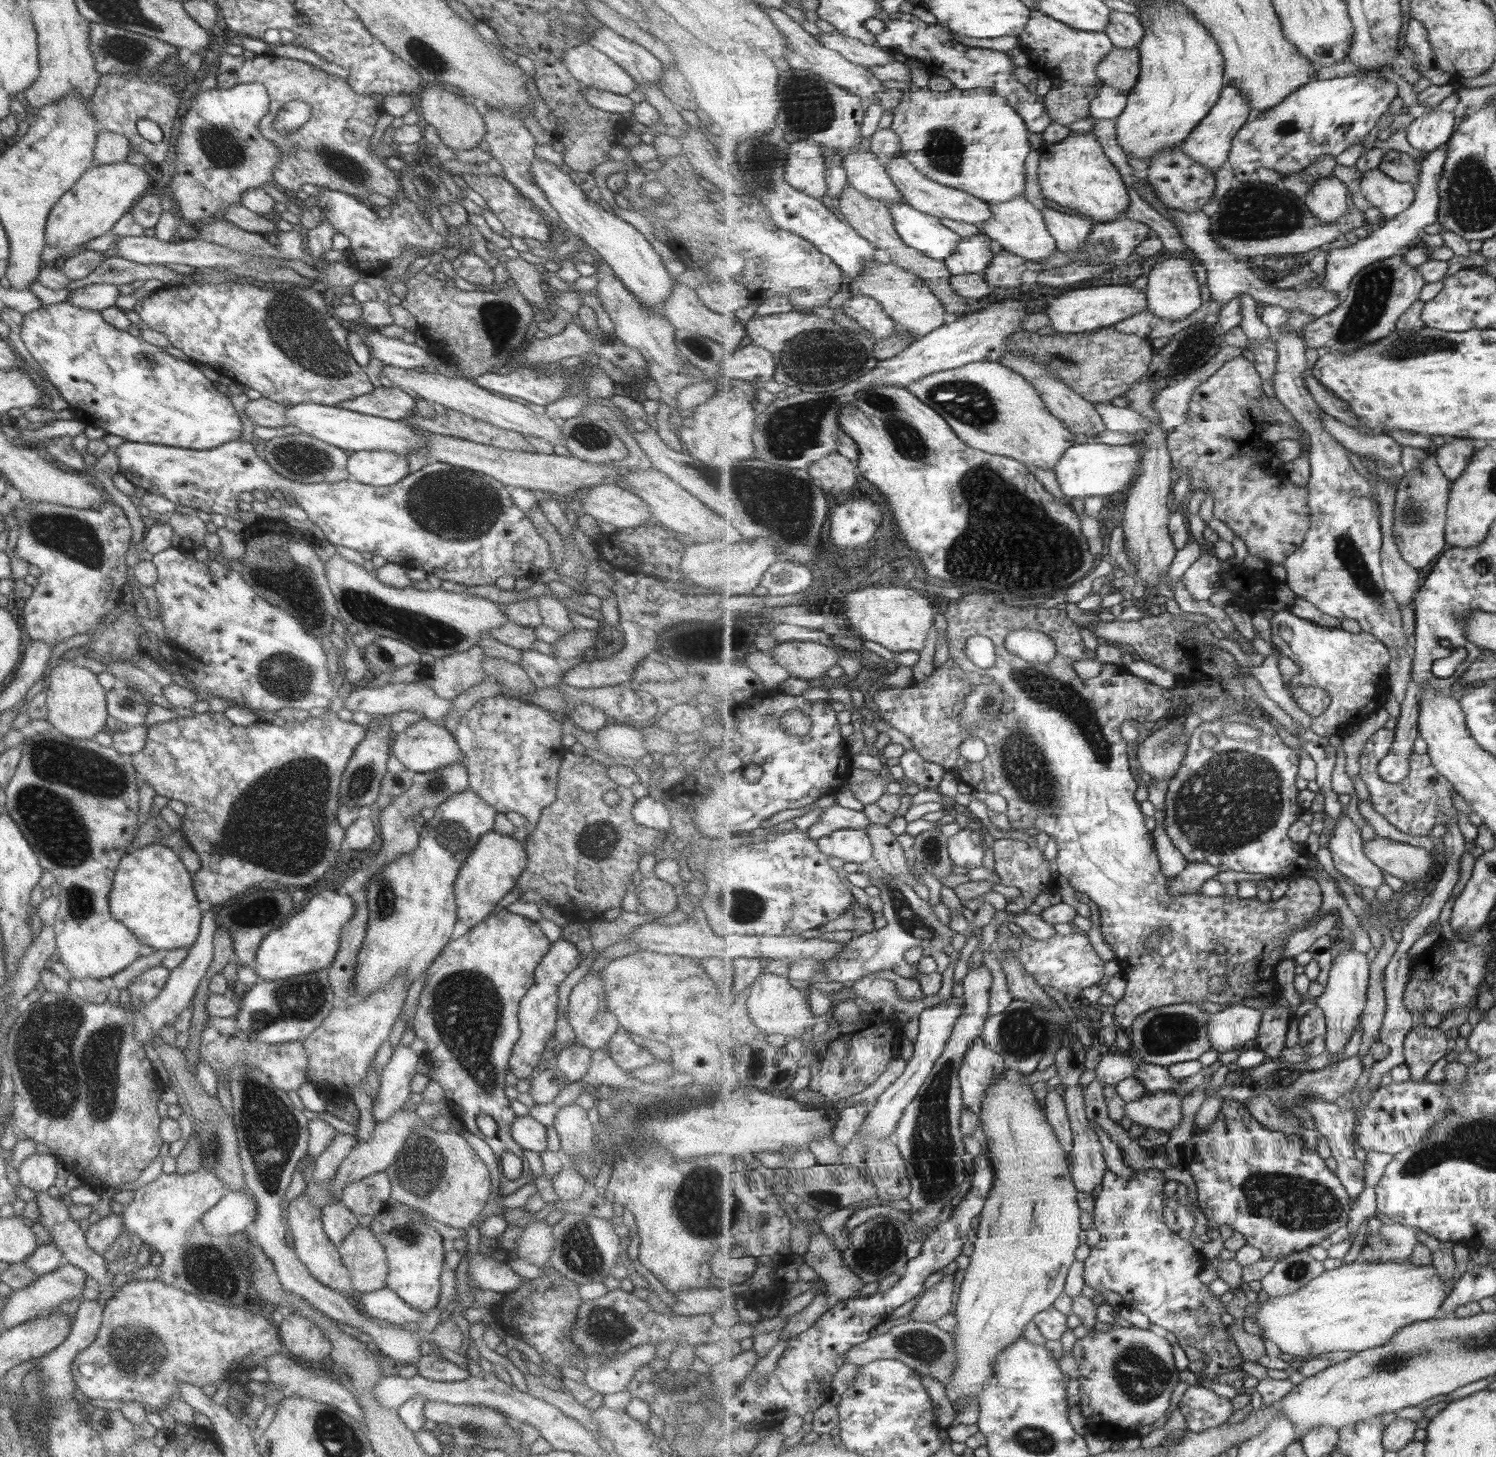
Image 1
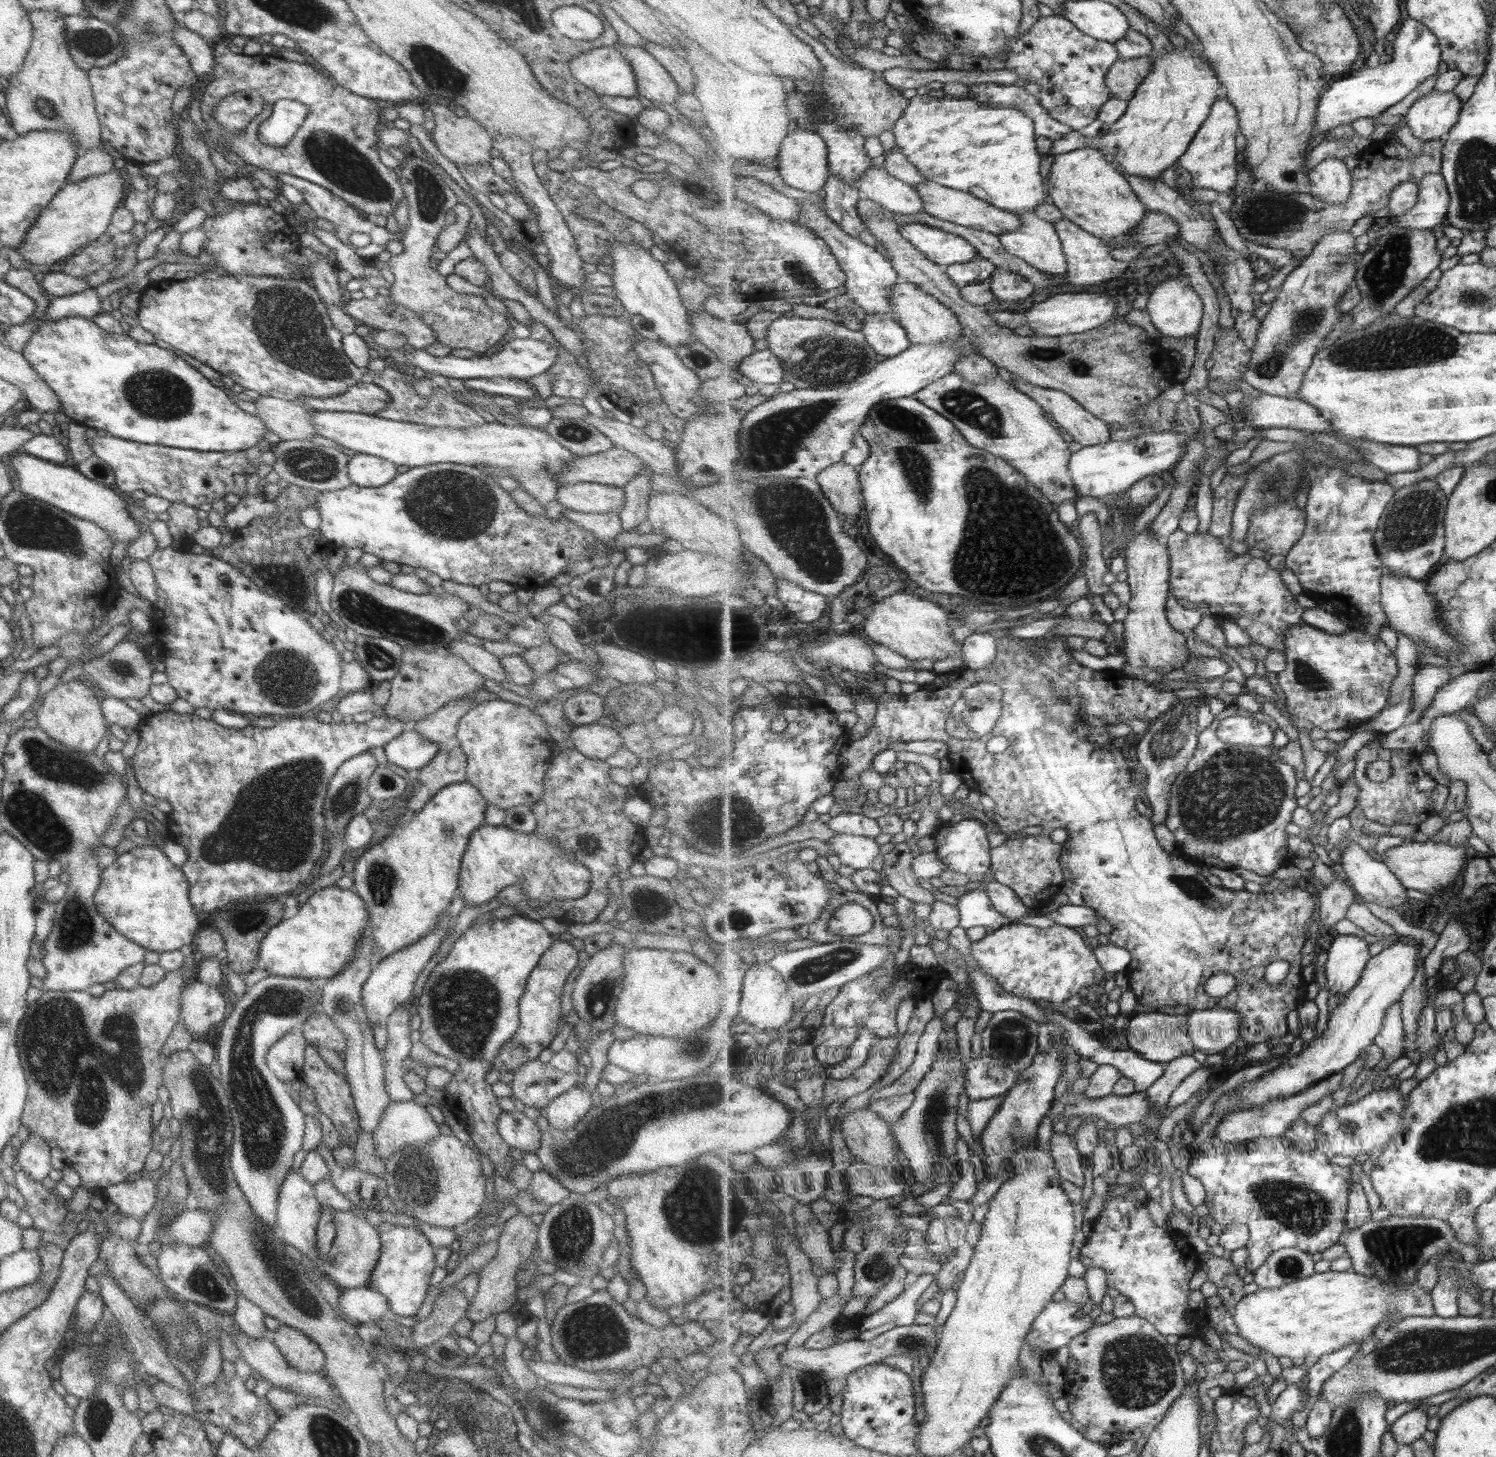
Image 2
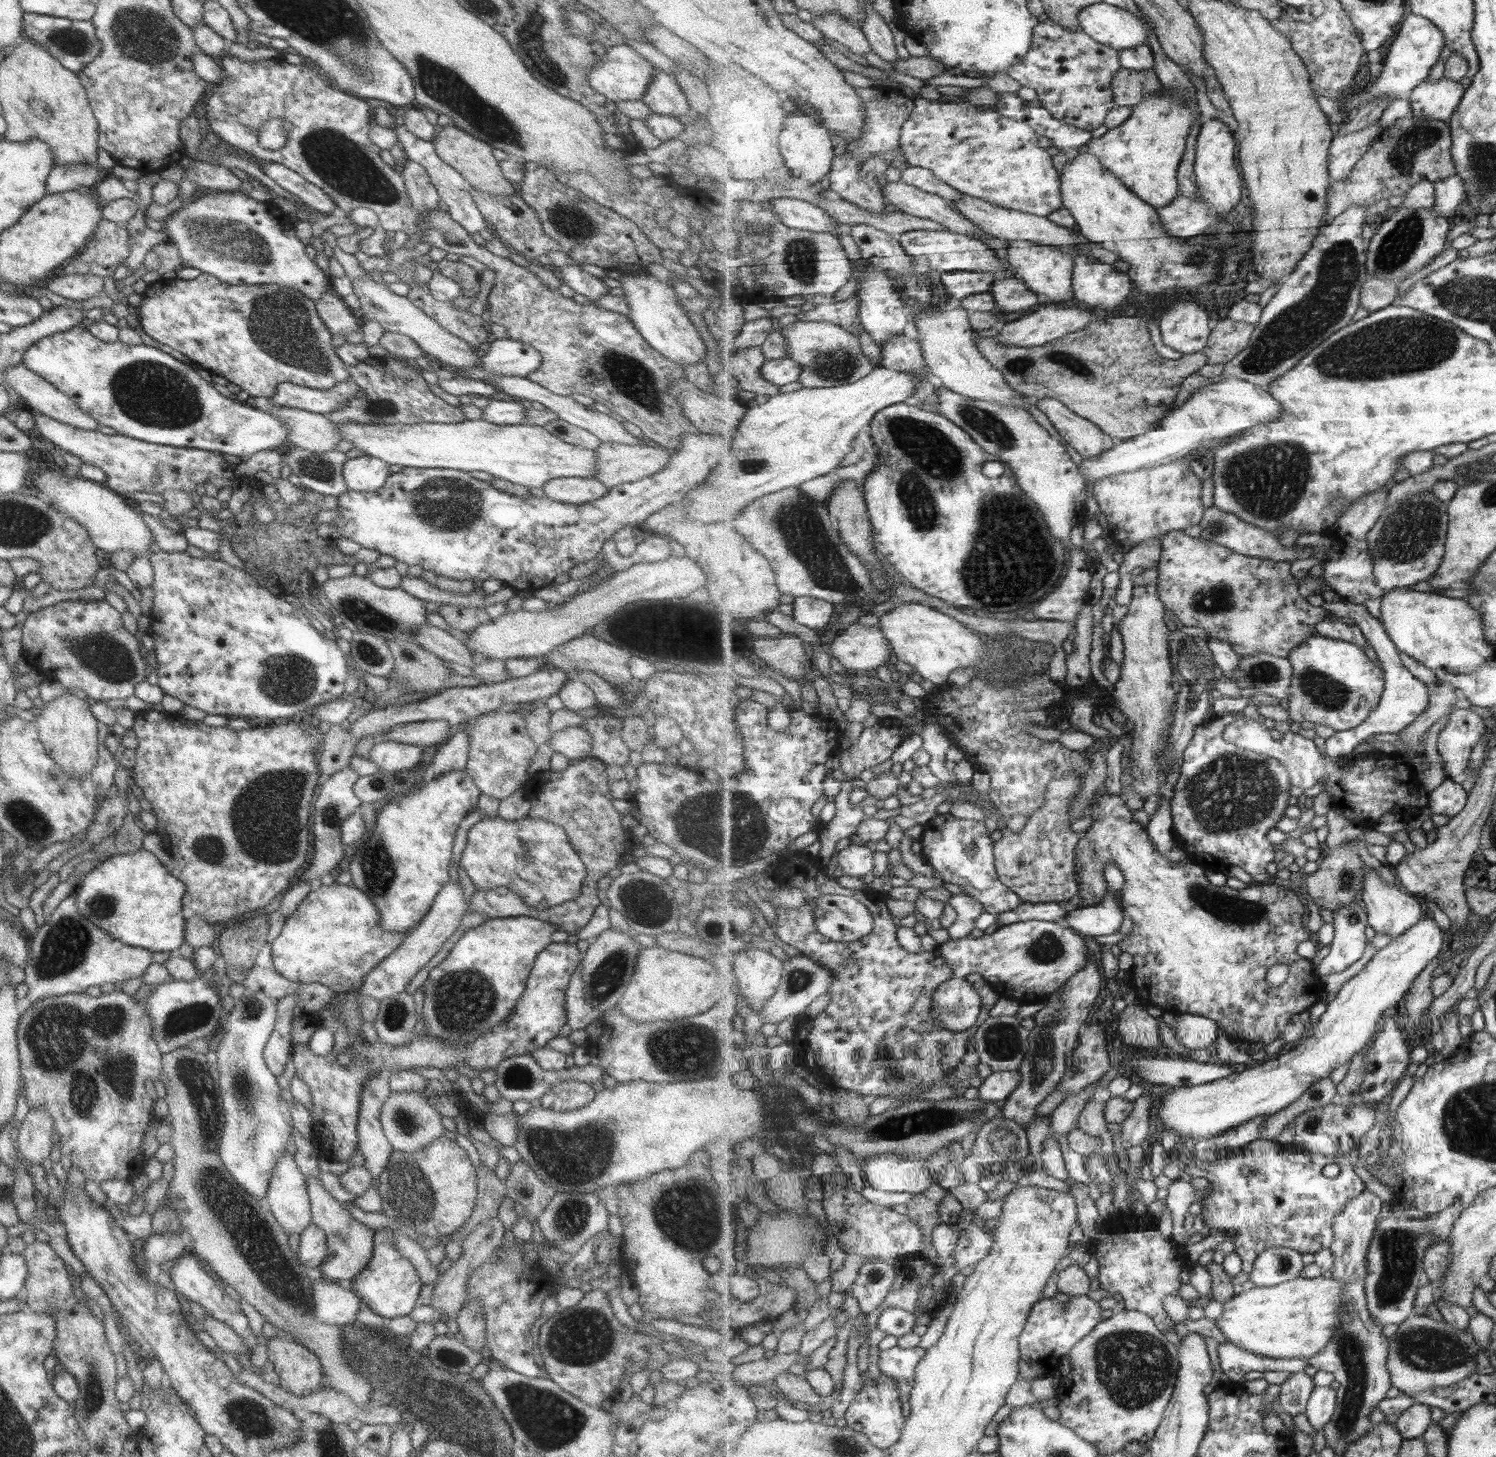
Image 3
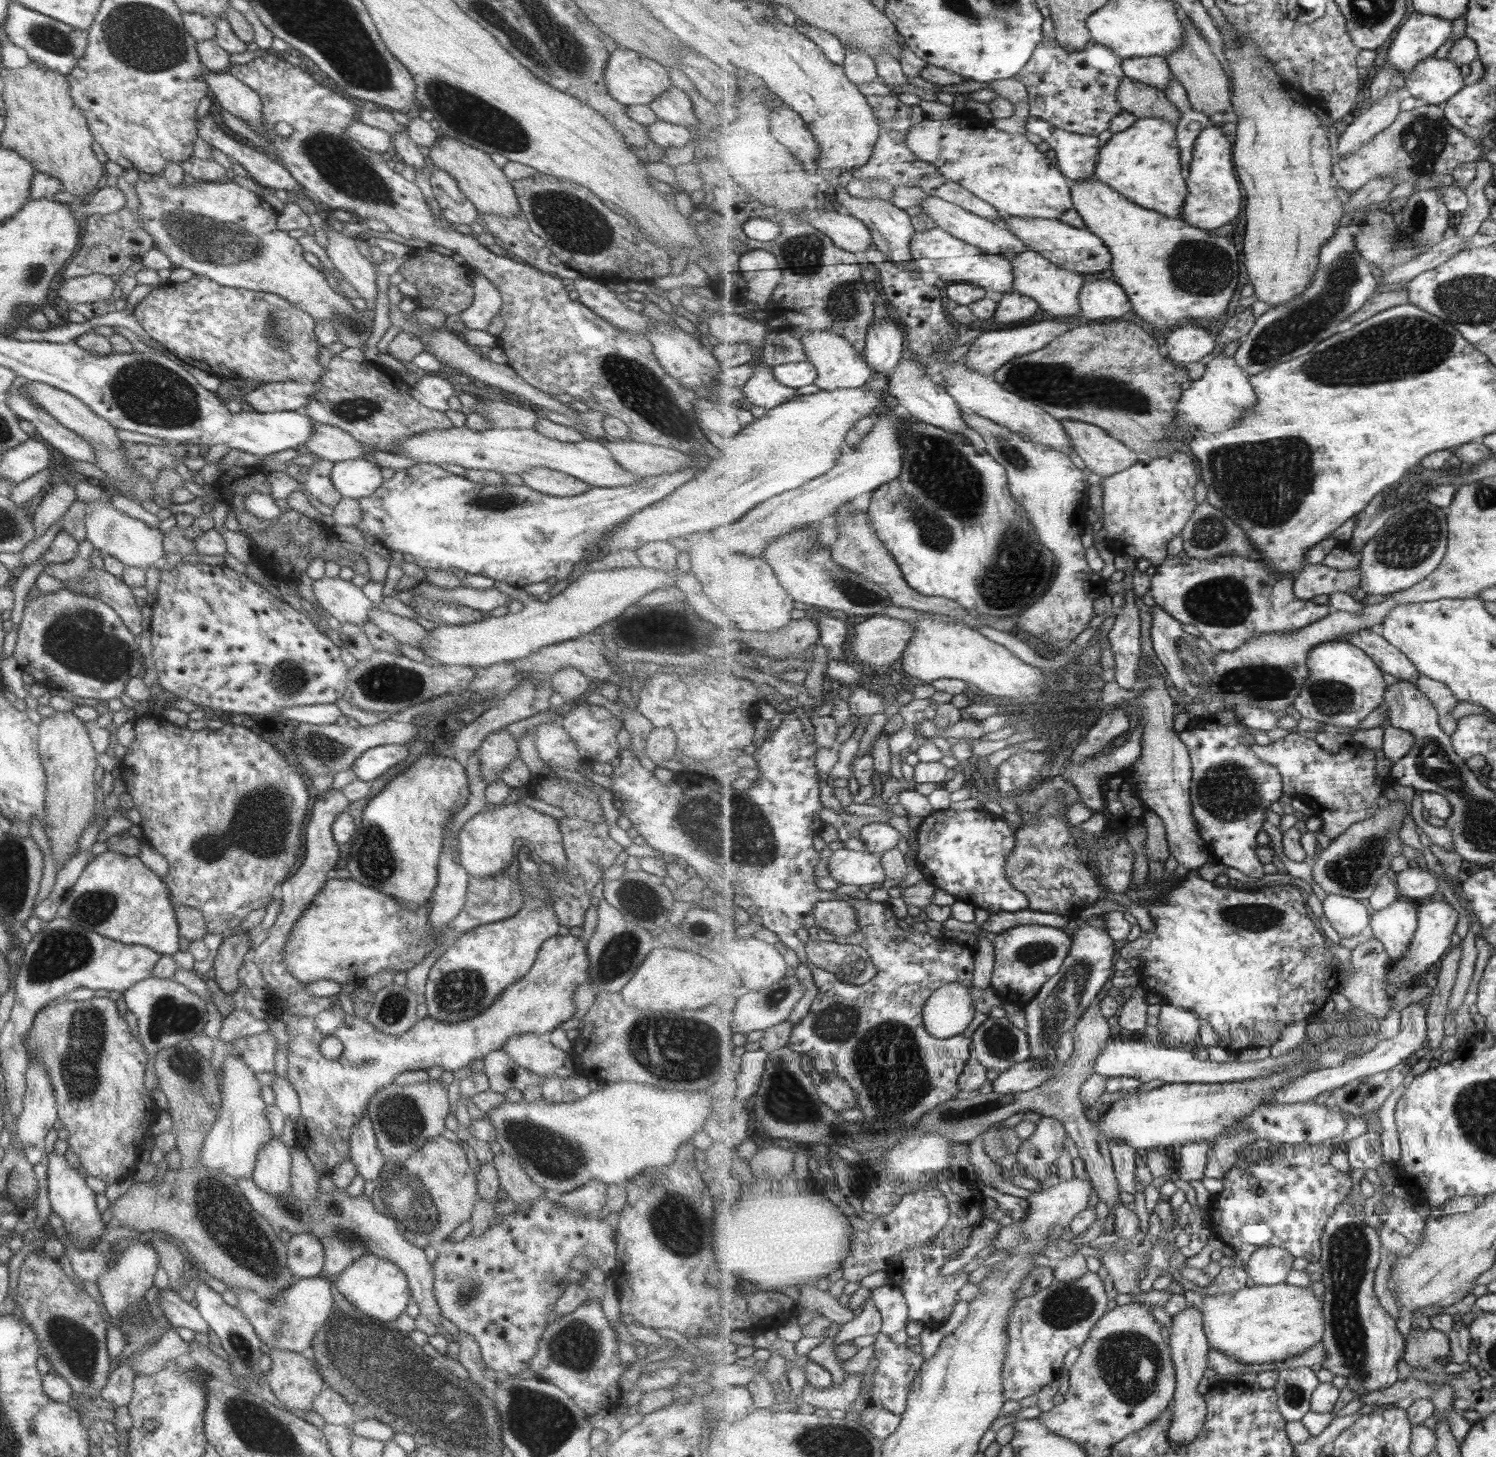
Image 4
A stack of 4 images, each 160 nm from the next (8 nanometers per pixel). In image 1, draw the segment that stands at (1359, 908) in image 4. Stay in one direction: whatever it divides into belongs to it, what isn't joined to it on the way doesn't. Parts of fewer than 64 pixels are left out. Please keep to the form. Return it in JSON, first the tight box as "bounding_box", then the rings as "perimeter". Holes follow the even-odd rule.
{"bounding_box":[1315,948,1369,1058],"perimeter":[[[1354,948],[1341,951],[1334,958],[1323,994],[1315,998],[1326,1018],[1328,1028],[1325,1034],[1326,1047],[1333,1058],[1345,1052],[1349,1038],[1360,1028],[1361,1017],[1368,1002],[1367,990],[1369,990],[1369,958]]]}

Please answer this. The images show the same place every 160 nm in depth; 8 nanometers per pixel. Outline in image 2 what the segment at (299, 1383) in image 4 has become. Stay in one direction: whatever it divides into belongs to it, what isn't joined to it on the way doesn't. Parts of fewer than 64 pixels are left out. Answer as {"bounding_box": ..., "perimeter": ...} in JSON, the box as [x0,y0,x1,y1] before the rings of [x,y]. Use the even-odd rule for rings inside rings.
{"bounding_box":[271,1324,324,1373],"perimeter":[[[279,1324],[274,1330],[271,1344],[279,1350],[281,1357],[294,1369],[302,1373],[317,1373],[324,1363],[324,1355],[319,1346],[305,1334]]]}

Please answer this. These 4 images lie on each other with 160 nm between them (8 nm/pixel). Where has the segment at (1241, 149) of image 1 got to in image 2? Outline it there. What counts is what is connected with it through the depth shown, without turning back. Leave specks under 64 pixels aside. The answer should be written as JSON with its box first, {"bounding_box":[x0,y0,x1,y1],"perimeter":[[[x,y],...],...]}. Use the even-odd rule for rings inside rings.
{"bounding_box":[1315,17,1442,136],"perimeter":[[[1409,17],[1402,21],[1393,47],[1393,59],[1390,62],[1373,62],[1373,66],[1357,66],[1348,76],[1328,83],[1317,105],[1315,136],[1328,136],[1329,130],[1343,124],[1351,124],[1359,118],[1379,116],[1389,106],[1395,106],[1403,98],[1407,98],[1421,82],[1431,78],[1441,66],[1442,49],[1439,47],[1439,38],[1420,20]]]}

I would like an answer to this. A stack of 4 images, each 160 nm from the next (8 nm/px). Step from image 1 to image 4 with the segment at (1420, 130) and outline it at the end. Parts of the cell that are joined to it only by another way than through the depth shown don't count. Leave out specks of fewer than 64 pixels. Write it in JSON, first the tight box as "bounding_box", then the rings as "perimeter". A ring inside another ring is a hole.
{"bounding_box":[1406,57,1465,107],"perimeter":[[[1448,57],[1426,58],[1406,77],[1406,88],[1412,96],[1418,103],[1429,106],[1446,107],[1449,100],[1465,86],[1461,70]]]}

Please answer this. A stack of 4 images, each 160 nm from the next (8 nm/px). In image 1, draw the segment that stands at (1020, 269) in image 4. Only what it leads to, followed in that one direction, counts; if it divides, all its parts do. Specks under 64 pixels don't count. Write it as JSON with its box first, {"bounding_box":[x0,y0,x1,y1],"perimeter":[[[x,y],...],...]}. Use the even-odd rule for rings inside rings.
{"bounding_box":[980,195,1057,263],"perimeter":[[[1021,195],[1007,202],[990,203],[990,207],[993,216],[981,224],[980,230],[991,237],[993,241],[999,242],[1004,250],[1037,263],[1051,258],[1051,255],[1057,252],[1056,238],[1049,233],[1042,210],[1027,200],[1027,197]]]}

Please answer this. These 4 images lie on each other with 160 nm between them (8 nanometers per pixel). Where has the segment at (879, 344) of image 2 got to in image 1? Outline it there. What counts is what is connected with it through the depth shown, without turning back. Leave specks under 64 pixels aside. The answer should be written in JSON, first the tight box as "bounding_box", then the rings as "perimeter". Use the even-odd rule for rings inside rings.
{"bounding_box":[841,293,899,339],"perimeter":[[[851,293],[853,294],[851,299],[841,308],[843,313],[863,325],[878,339],[890,339],[899,326],[896,321],[887,315],[877,300],[863,294]]]}

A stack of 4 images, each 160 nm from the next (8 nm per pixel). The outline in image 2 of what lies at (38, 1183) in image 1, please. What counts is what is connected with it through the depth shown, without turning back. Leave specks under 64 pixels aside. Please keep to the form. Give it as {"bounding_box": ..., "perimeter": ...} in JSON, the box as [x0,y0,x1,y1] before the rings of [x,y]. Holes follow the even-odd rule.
{"bounding_box":[16,1134,51,1183],"perimeter":[[[30,1134],[16,1149],[17,1167],[31,1180],[41,1183],[51,1170],[49,1150],[43,1138]]]}

